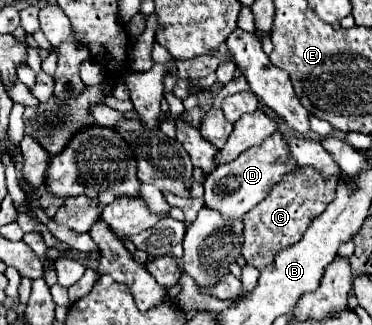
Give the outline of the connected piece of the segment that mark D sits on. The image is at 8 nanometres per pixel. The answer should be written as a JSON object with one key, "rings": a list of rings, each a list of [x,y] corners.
{"rings":[[[276,133],[272,139],[246,149],[232,163],[224,163],[210,173],[204,181],[204,205],[218,211],[224,219],[244,219],[244,215],[268,195],[282,175],[292,169],[296,169],[296,163],[288,159],[288,149],[284,147],[282,135]]]}

